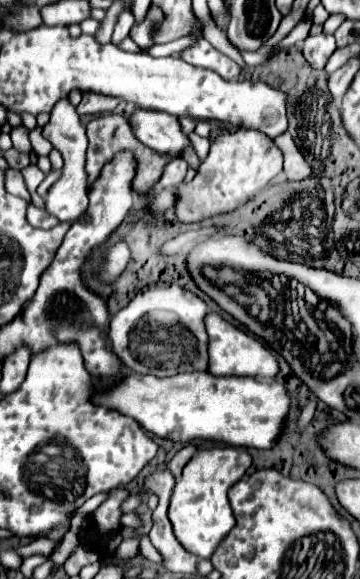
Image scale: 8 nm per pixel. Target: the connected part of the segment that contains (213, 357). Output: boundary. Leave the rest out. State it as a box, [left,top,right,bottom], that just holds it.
[205,312,279,378]

